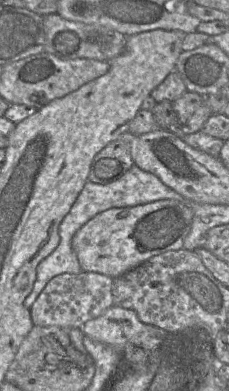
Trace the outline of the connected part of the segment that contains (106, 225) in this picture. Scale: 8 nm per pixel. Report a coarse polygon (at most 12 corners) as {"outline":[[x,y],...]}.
{"outline":[[177,199],[110,208],[75,233],[82,271],[114,279],[182,249]]}

